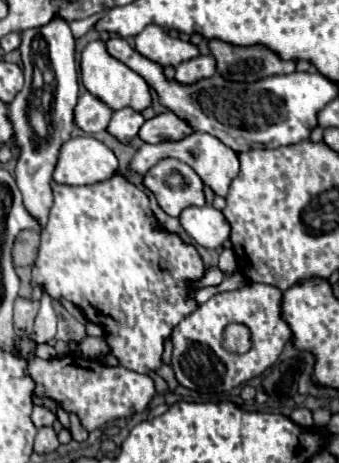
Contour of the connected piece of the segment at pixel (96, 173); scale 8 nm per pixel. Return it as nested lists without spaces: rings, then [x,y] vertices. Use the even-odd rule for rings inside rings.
[[[77,136],[61,146],[55,166],[55,182],[69,186],[95,184],[117,170],[115,154],[97,138]]]

